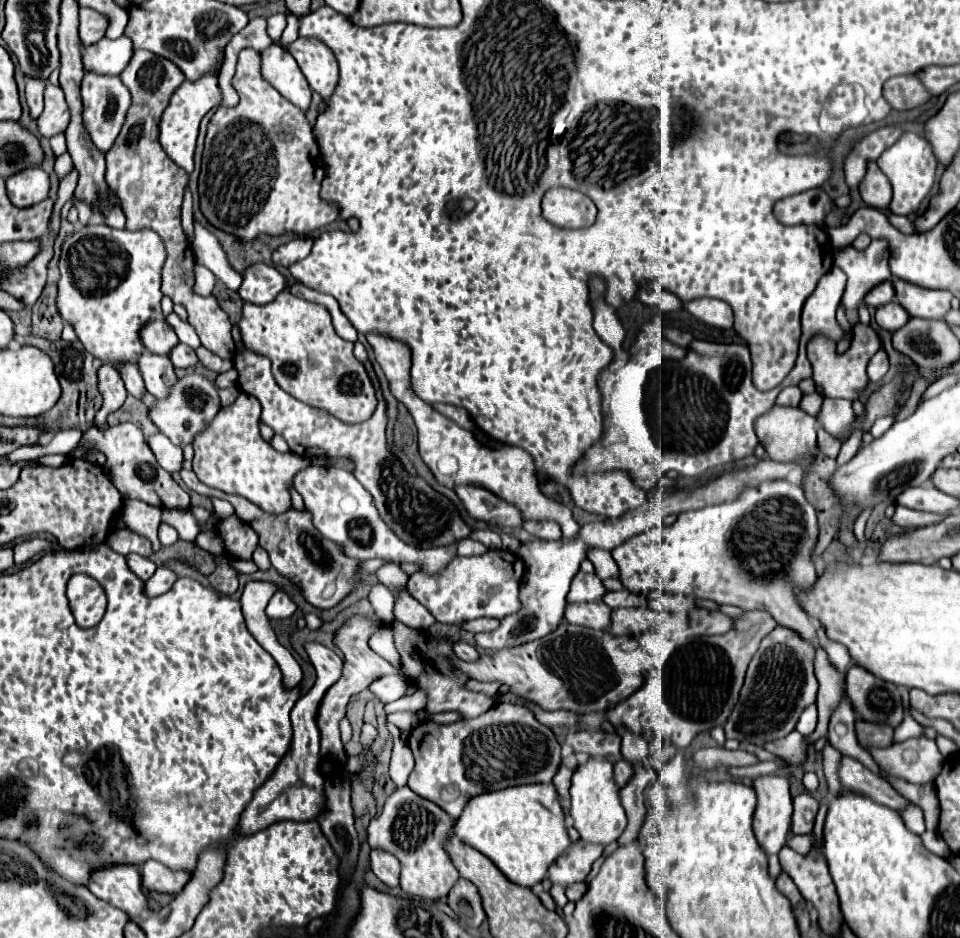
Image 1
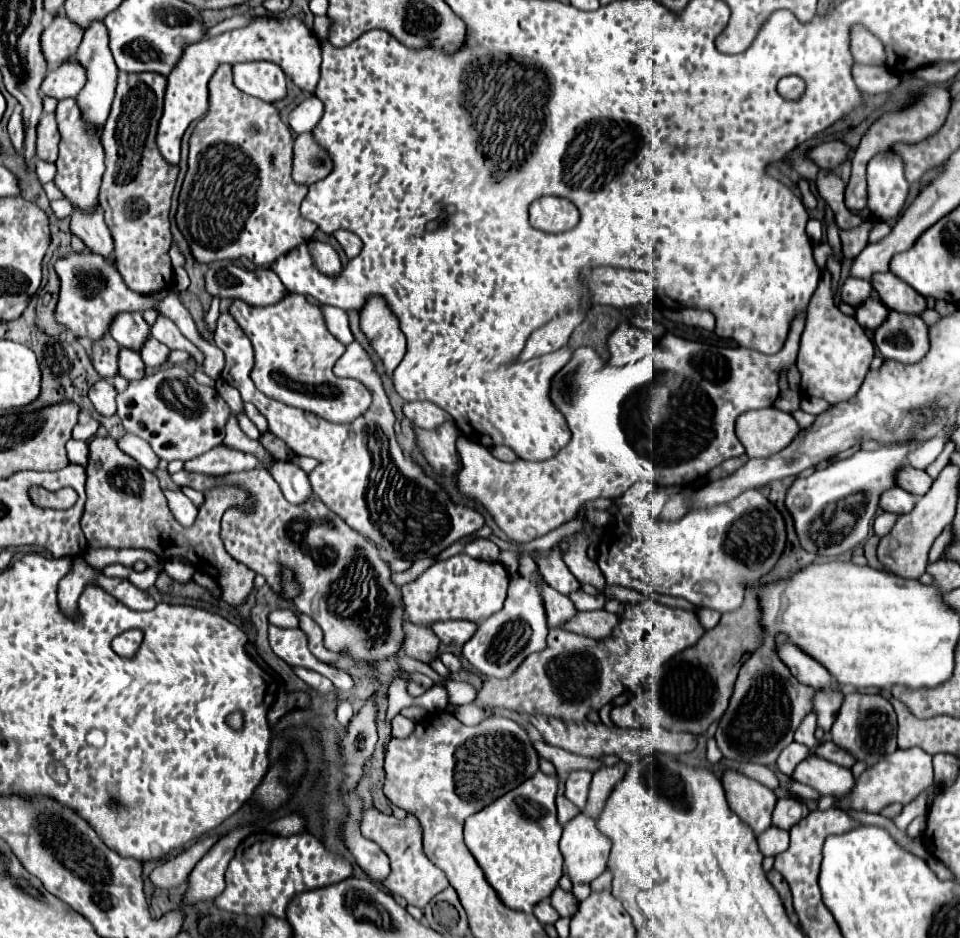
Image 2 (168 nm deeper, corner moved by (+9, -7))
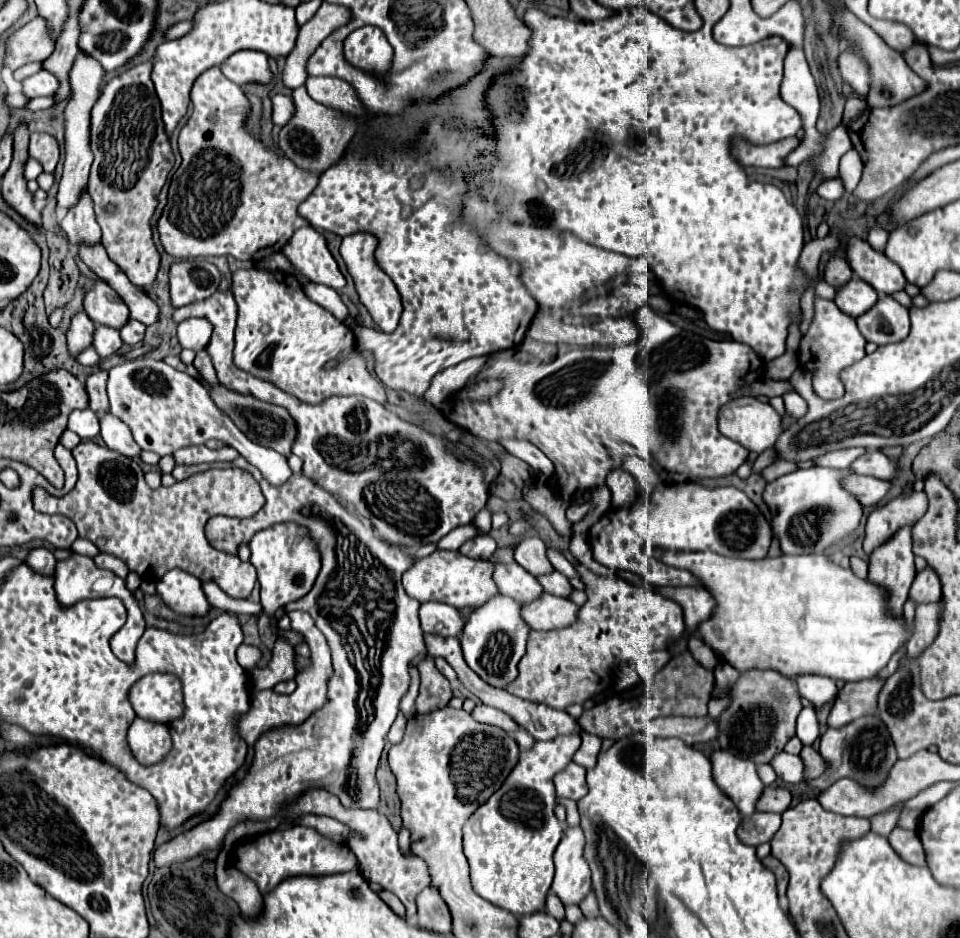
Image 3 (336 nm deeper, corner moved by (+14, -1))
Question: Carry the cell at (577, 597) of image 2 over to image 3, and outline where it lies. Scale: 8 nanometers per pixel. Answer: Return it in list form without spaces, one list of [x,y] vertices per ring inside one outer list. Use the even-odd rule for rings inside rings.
[[[554,571],[550,575],[544,575],[538,581],[542,583],[544,591],[550,593],[550,595],[558,595],[558,597],[566,597],[568,599],[570,597],[570,591],[574,591],[572,585],[570,585],[570,581],[568,581],[568,577],[564,577],[558,571]]]

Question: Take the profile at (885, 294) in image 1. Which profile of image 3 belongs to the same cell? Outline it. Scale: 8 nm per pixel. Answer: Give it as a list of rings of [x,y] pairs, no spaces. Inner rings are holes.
[[[832,257],[826,265],[826,271],[824,271],[824,279],[826,283],[830,283],[832,287],[840,289],[844,287],[850,279],[852,279],[852,271],[850,271],[850,265],[846,259],[842,257]]]

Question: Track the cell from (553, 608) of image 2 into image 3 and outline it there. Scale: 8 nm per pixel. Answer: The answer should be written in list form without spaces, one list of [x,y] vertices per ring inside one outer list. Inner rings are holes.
[[[518,563],[496,565],[494,581],[496,581],[500,593],[512,595],[514,599],[518,599],[522,603],[532,603],[534,599],[540,599],[544,595],[538,579],[534,575],[530,575]]]

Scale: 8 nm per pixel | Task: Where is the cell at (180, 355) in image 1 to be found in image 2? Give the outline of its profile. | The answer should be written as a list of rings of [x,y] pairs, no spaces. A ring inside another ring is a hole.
[[[149,337],[141,347],[141,359],[147,367],[161,367],[167,361],[167,355],[169,355],[169,347],[153,337]]]

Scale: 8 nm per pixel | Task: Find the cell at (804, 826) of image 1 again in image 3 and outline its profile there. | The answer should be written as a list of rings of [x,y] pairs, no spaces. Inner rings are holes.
[[[766,787],[758,805],[756,805],[756,811],[766,811],[766,813],[784,813],[788,807],[790,807],[790,801],[792,801],[792,795],[788,789],[782,789],[782,787]]]

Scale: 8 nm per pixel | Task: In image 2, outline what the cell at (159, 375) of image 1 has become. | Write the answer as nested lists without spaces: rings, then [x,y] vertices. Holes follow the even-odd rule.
[[[121,347],[119,349],[119,355],[117,355],[117,365],[119,365],[119,373],[127,379],[127,381],[133,381],[135,377],[143,377],[143,361],[139,357],[139,353],[135,349],[125,349]]]

